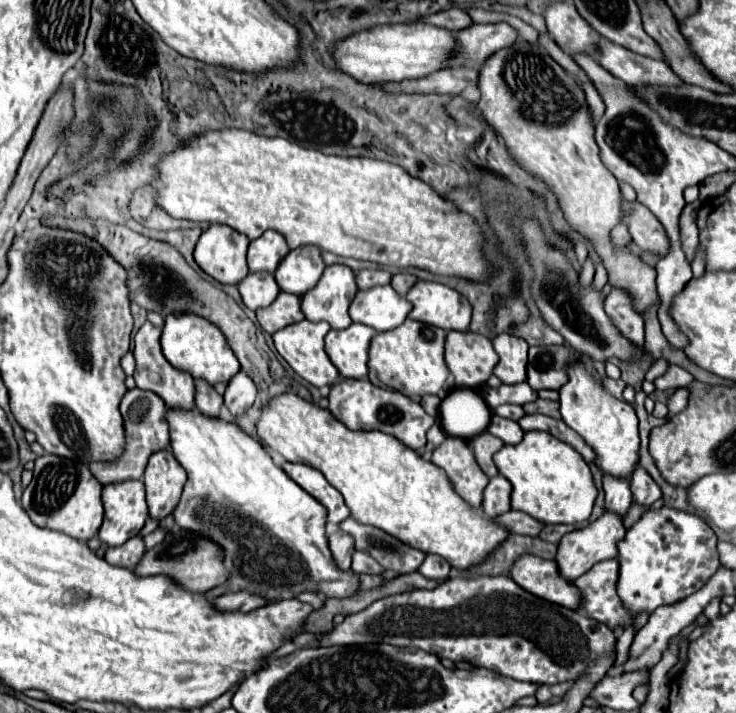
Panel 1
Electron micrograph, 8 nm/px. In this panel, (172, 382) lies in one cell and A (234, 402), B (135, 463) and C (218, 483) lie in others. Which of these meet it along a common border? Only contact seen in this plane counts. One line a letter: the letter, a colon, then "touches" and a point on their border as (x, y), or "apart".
A: apart
B: touches (154, 392)
C: touches (180, 407)

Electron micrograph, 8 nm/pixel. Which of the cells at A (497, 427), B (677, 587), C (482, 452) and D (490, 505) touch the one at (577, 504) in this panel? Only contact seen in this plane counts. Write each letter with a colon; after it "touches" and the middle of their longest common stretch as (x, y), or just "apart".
A: touches (516, 443)
B: apart
C: touches (493, 458)
D: touches (511, 487)

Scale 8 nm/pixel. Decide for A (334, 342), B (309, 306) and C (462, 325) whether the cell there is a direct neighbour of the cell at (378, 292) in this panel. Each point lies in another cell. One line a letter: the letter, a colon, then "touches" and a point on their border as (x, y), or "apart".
A: touches (366, 325)
B: touches (349, 307)
C: touches (411, 305)

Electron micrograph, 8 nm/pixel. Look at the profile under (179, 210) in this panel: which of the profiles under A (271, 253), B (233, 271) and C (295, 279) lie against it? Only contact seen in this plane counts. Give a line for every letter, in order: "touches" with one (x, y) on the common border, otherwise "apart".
A: touches (277, 231)
B: touches (233, 229)
C: touches (307, 244)

